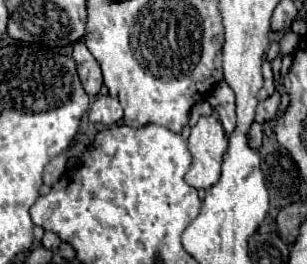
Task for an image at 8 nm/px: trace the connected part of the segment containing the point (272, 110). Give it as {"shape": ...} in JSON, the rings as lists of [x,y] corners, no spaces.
{"shape":[[[276,90],[269,99],[265,99],[265,101],[259,103],[259,107],[257,107],[257,115],[255,115],[255,121],[265,123],[265,121],[275,119],[277,113],[279,113],[279,103],[281,103],[281,95],[279,95],[279,91]]]}

